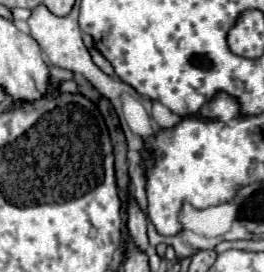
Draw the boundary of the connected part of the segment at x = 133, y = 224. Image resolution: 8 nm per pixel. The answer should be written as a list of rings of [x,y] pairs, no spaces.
[[[135,200],[129,204],[129,220],[127,220],[127,228],[129,228],[129,236],[131,236],[131,242],[137,250],[141,252],[147,252],[147,220],[143,216],[143,212],[137,208]]]

